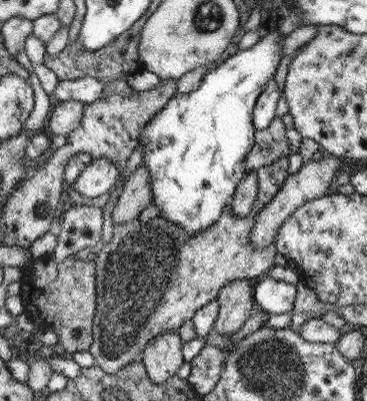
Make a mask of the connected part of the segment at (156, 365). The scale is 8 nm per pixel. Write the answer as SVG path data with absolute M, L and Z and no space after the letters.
M176 330L162 332L158 338L150 340L140 356L148 376L154 382L166 382L176 376L178 368L184 364L182 348L186 348L186 344L178 338Z

